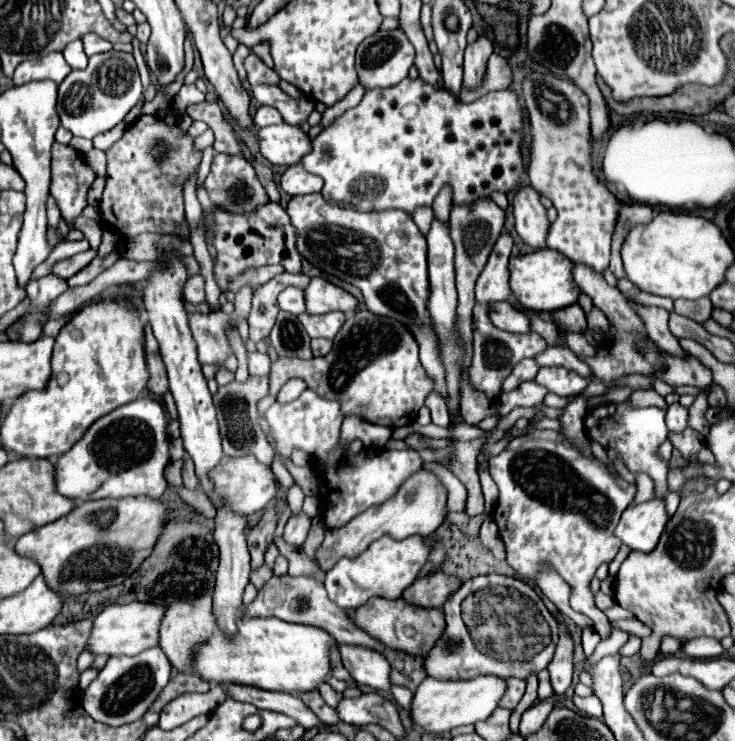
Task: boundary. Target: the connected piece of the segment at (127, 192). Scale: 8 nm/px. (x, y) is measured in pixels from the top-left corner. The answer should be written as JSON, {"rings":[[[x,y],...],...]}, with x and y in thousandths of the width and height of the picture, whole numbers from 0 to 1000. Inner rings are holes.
{"rings":[[[193,155],[185,166],[174,169],[166,188],[161,188],[147,204],[147,236],[144,255],[136,271],[136,296],[144,309],[161,312],[169,323],[180,323],[190,314],[239,314],[250,323],[259,320],[259,309],[250,290],[250,247],[264,236],[275,217],[275,201],[267,201],[264,188],[256,179],[248,179],[242,169],[229,169],[212,155]],[[201,274],[212,274],[210,282],[201,282]]]}

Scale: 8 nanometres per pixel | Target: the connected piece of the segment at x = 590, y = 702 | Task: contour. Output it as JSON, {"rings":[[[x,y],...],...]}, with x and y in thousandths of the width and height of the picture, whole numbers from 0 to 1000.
{"rings":[[[781,938],[781,951],[784,951],[788,964],[790,962],[800,968],[819,970],[819,949],[814,946],[808,938],[803,938],[803,941],[784,941],[784,938]]]}

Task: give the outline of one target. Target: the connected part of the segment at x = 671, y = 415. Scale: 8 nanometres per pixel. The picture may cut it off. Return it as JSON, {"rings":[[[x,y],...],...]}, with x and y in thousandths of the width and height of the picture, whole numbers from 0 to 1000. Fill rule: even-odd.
{"rings":[[[917,544],[906,555],[906,574],[914,584],[928,584],[936,576],[936,552],[931,552],[925,544]]]}

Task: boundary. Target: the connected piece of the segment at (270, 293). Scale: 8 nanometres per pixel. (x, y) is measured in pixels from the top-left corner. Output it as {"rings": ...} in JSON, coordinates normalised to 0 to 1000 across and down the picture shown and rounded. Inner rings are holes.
{"rings":[[[381,368],[376,371],[373,377],[367,377],[365,382],[359,382],[356,387],[351,387],[343,398],[343,417],[340,417],[340,425],[337,425],[337,436],[340,436],[340,457],[348,463],[348,460],[356,460],[367,444],[371,443],[377,425],[381,420],[378,409],[376,409],[376,401],[378,395],[392,387],[392,385],[400,385],[400,387],[408,387],[414,390],[419,385],[422,374],[419,371],[408,371],[408,368]]]}

